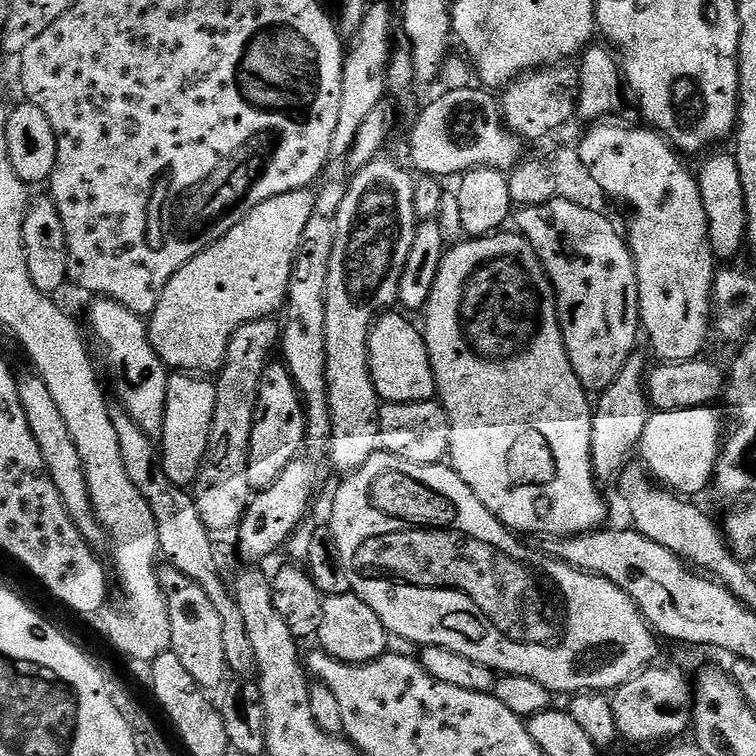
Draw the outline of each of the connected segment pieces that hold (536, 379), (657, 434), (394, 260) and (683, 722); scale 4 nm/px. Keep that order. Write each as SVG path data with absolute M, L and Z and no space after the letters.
M501 230L490 236L465 238L460 244L449 247L444 254L444 261L438 270L438 278L434 282L434 290L430 290L430 298L422 313L422 331L424 341L430 354L430 366L436 379L436 395L439 403L444 405L450 422L450 467L456 471L478 494L478 502L490 510L499 520L517 534L529 532L532 536L548 536L547 538L569 538L583 536L595 532L608 516L608 504L604 501L601 485L592 469L592 413L593 405L588 404L589 393L580 385L572 369L568 351L564 345L564 335L560 329L560 319L556 309L556 291L548 280L546 270L530 242L515 230Z
M705 406L673 412L653 411L649 415L638 452L641 457L644 455L642 463L651 472L653 480L685 498L696 498L707 488L709 491L721 460L722 437L725 435L724 424L716 410Z
M384 159L372 160L351 177L348 193L338 210L338 234L334 238L334 254L330 254L330 274L326 278L326 382L332 423L332 437L326 442L326 453L340 474L356 472L370 462L374 453L381 451L382 401L370 374L368 339L378 317L398 301L398 282L402 282L402 270L406 270L406 258L410 258L410 246L414 246L418 223L414 210L416 180L413 173L403 163L395 164Z
M653 663L639 672L629 684L611 693L614 722L619 739L632 744L660 744L689 731L692 722L694 684L676 664Z

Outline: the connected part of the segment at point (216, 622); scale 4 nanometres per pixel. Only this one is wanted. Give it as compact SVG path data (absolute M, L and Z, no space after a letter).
M164 566L159 569L158 575L170 618L171 652L178 654L190 678L194 678L194 682L202 690L218 687L230 676L226 662L226 649L222 643L222 617L218 614L218 609L210 603L206 590L202 590L202 586L186 578L186 574L182 574L178 569Z

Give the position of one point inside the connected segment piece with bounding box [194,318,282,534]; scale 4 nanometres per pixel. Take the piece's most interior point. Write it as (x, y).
(222, 491)

